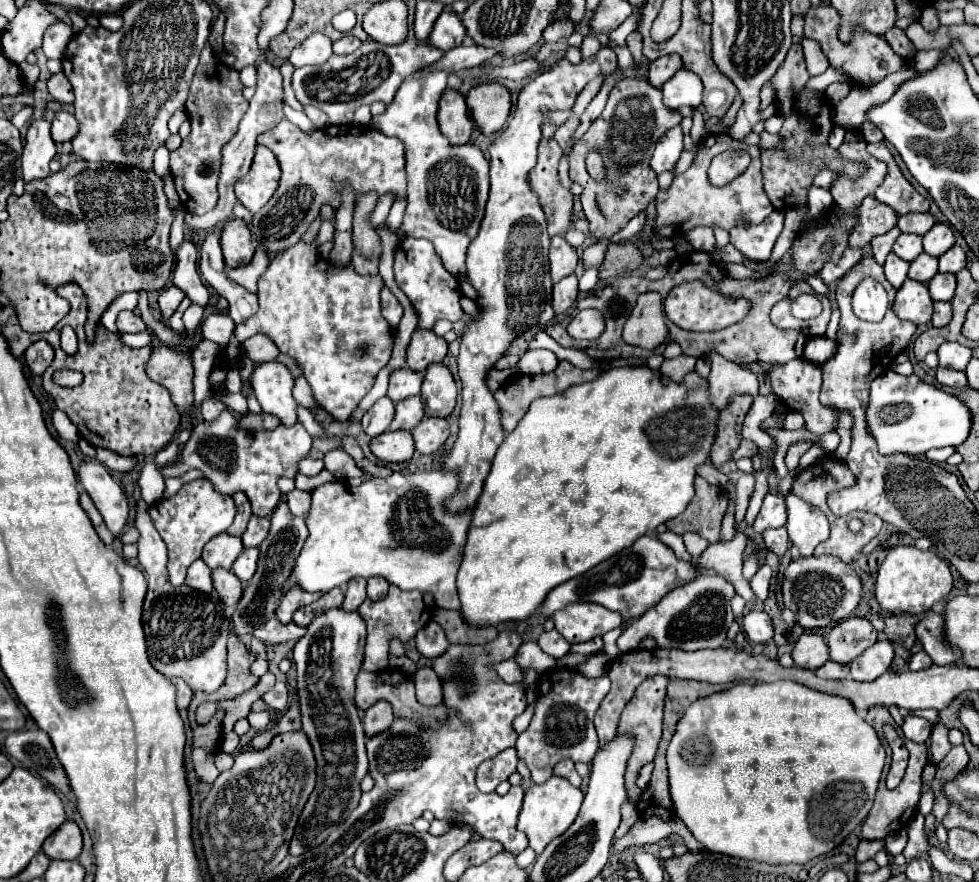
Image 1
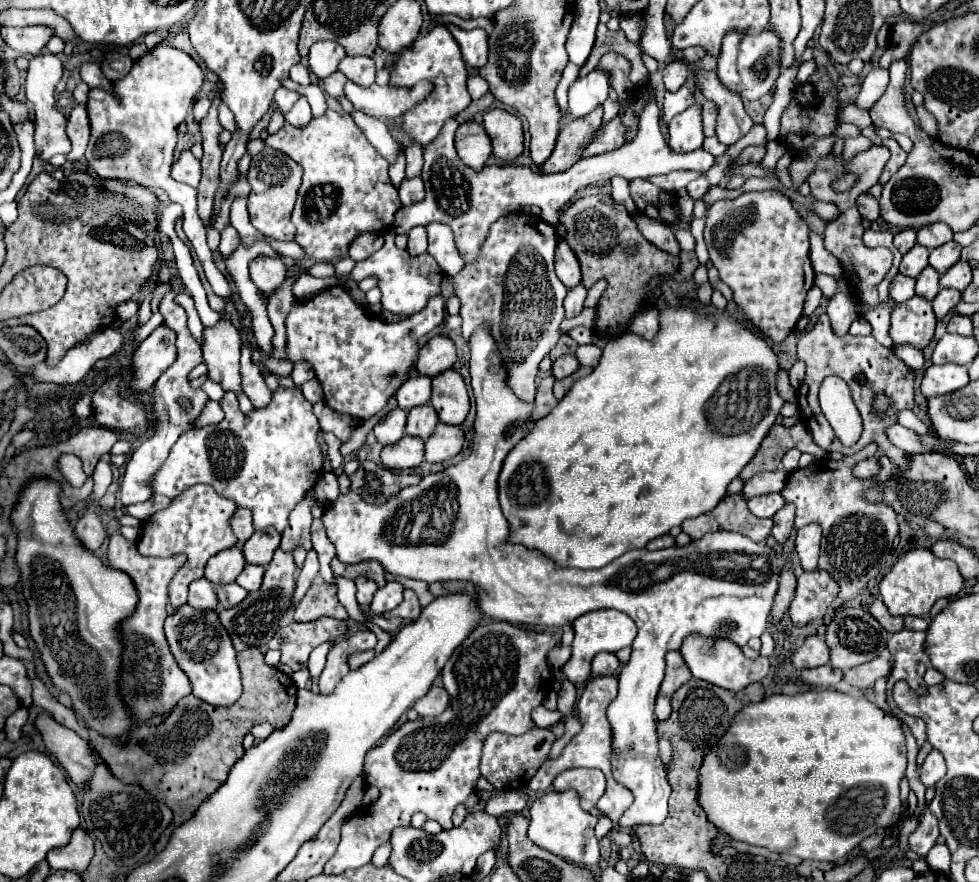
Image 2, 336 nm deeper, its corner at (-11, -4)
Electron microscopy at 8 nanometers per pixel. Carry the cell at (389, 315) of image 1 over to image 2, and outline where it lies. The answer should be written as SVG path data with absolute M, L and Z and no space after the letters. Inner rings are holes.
M386 232L386 242L384 246L368 256L366 260L356 264L356 270L360 272L360 280L366 276L378 276L380 292L382 292L382 308L392 312L392 314L416 314L420 312L432 296L440 294L440 284L444 278L442 268L436 264L436 260L430 254L420 254L420 256L410 256L408 250L400 250L394 244L396 234Z

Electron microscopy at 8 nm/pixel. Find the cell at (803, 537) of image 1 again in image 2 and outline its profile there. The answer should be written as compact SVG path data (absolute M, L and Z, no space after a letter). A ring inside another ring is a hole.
M808 524L804 528L798 528L796 534L796 552L800 556L800 564L804 570L814 572L816 562L818 562L818 552L820 552L820 526L818 524Z

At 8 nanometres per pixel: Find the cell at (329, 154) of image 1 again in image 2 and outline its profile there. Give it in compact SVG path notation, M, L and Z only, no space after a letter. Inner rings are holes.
M328 110L324 116L312 118L310 124L302 128L284 124L276 134L268 136L266 144L276 150L282 150L292 160L300 162L304 168L304 178L298 192L296 208L292 212L292 222L296 224L296 242L302 246L306 258L314 262L336 262L348 256L348 246L358 234L362 232L384 234L390 230L394 214L402 206L398 200L398 190L390 182L386 158L366 140L364 132L356 126L350 114Z

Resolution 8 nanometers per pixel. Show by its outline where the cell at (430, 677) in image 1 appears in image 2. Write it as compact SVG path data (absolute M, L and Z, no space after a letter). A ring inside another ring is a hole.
M432 686L430 688L430 692L422 698L422 700L418 700L416 704L414 704L414 710L418 712L418 716L438 716L438 714L442 714L444 710L446 710L446 706L448 706L448 694L446 694L446 690L444 688L440 688L440 686Z

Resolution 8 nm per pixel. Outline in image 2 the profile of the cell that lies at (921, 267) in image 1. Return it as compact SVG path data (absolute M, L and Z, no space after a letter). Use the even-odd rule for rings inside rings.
M926 266L920 276L916 278L916 294L928 302L932 302L936 298L936 294L940 292L940 286L938 286L938 278L940 274L932 268L932 266Z

